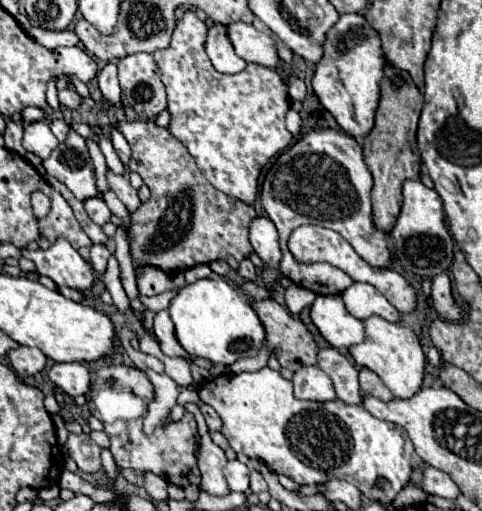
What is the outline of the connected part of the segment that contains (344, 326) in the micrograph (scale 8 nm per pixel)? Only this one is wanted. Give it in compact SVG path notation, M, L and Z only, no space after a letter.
M319 294L319 296L315 298L315 302L311 304L311 320L313 320L313 324L319 328L321 336L323 336L333 348L337 348L337 350L347 350L351 344L359 344L359 340L363 340L363 322L357 320L357 318L353 318L353 316L347 312L341 296L321 296L321 294Z

